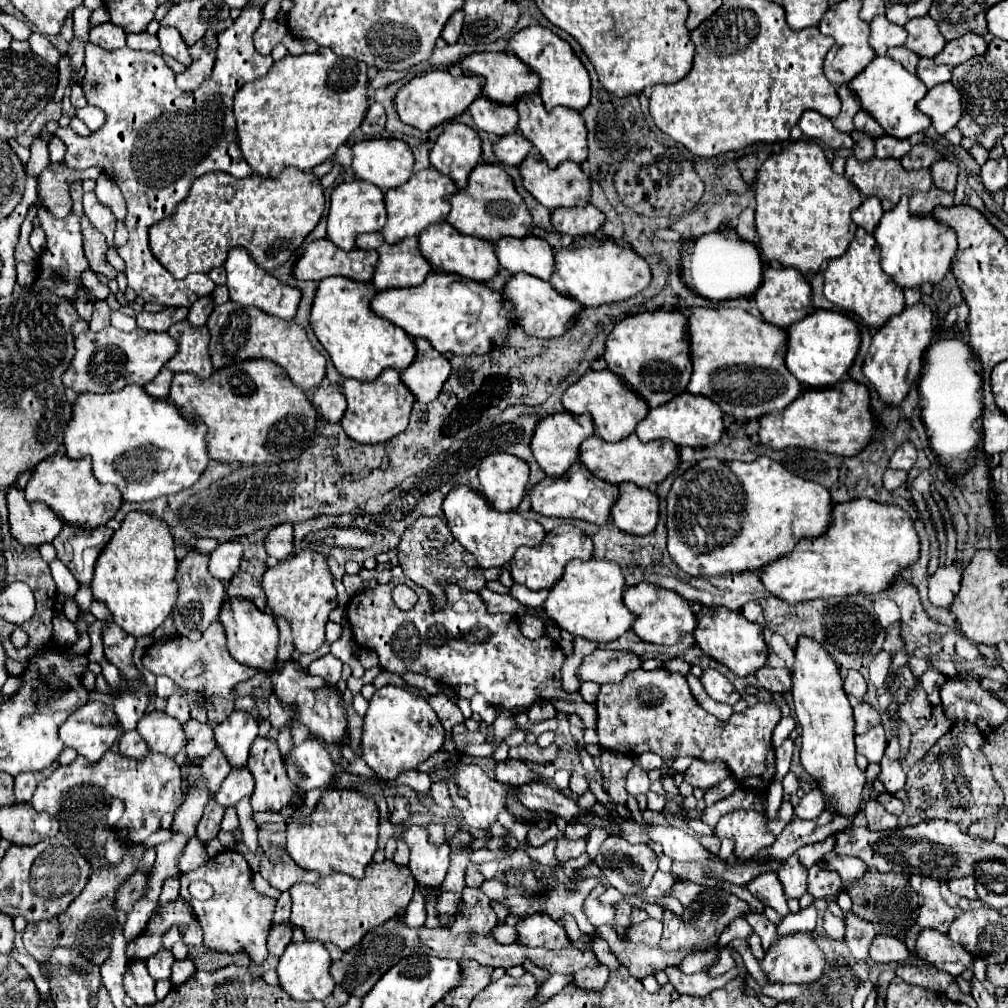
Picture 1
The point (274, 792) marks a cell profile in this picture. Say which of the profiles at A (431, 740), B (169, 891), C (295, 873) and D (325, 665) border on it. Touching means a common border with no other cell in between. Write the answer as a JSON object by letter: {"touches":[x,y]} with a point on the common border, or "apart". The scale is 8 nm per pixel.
{"A":"apart","B":"apart","C":"apart","D":"apart"}

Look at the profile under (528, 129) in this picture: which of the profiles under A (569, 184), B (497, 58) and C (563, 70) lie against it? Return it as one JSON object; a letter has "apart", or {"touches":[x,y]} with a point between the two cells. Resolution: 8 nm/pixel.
{"A":{"touches":[547,162]},"B":{"touches":[523,95]},"C":{"touches":[555,106]}}

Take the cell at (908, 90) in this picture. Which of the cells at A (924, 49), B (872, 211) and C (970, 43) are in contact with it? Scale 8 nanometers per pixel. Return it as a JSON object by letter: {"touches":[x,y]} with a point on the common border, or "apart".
{"A":"apart","B":"apart","C":"apart"}

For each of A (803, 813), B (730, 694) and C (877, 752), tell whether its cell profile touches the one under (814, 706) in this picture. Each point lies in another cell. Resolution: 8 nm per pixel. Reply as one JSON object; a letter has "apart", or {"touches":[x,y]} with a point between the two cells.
{"A":{"touches":[821,796]},"B":"apart","C":{"touches":[854,744]}}

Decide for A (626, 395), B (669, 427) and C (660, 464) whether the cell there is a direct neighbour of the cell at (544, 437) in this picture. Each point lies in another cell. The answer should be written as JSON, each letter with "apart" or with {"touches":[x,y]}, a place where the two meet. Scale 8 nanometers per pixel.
{"A":{"touches":[583,413]},"B":"apart","C":{"touches":[580,445]}}

